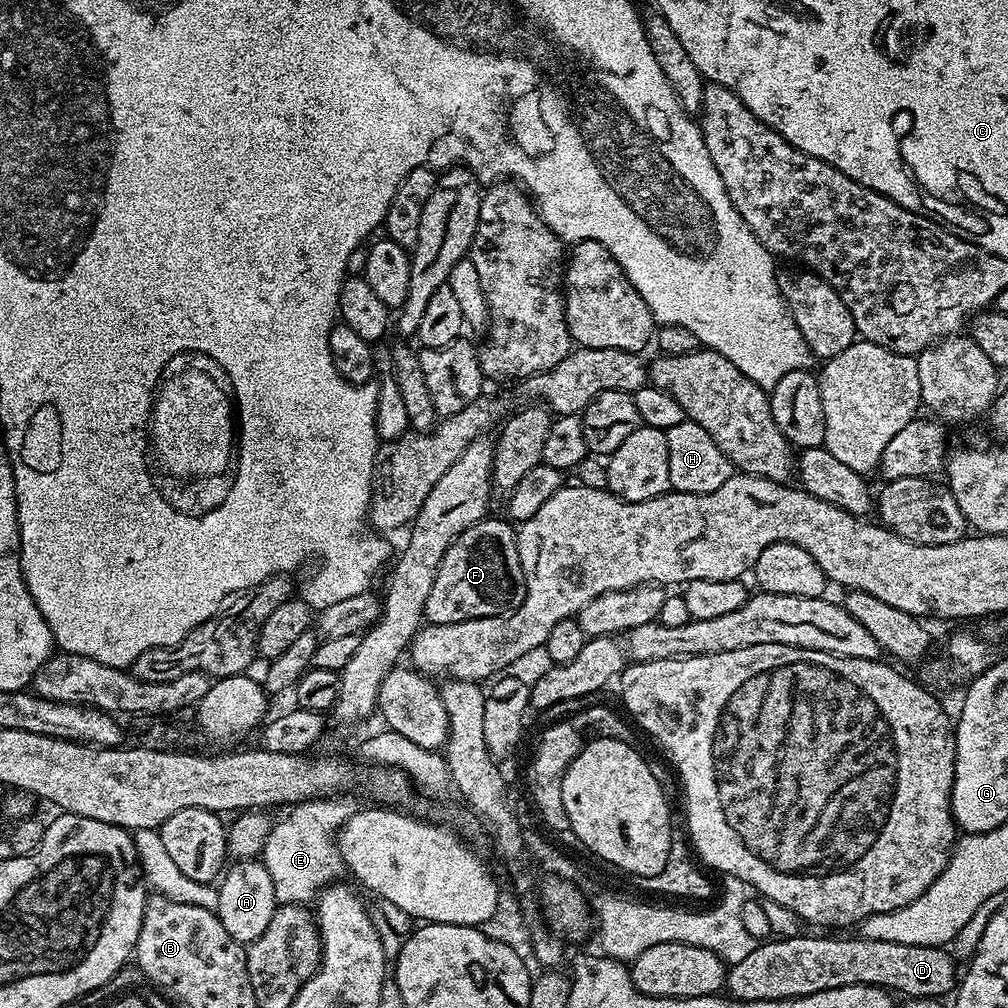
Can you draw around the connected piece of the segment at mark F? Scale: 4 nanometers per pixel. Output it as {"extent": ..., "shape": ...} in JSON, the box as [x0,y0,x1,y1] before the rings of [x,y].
{"extent":[424,518,524,624],"shape":[[[485,518],[470,526],[446,550],[434,578],[430,598],[426,598],[424,619],[428,624],[461,624],[467,620],[507,616],[524,600],[524,575],[518,558],[516,532],[504,520]]]}

